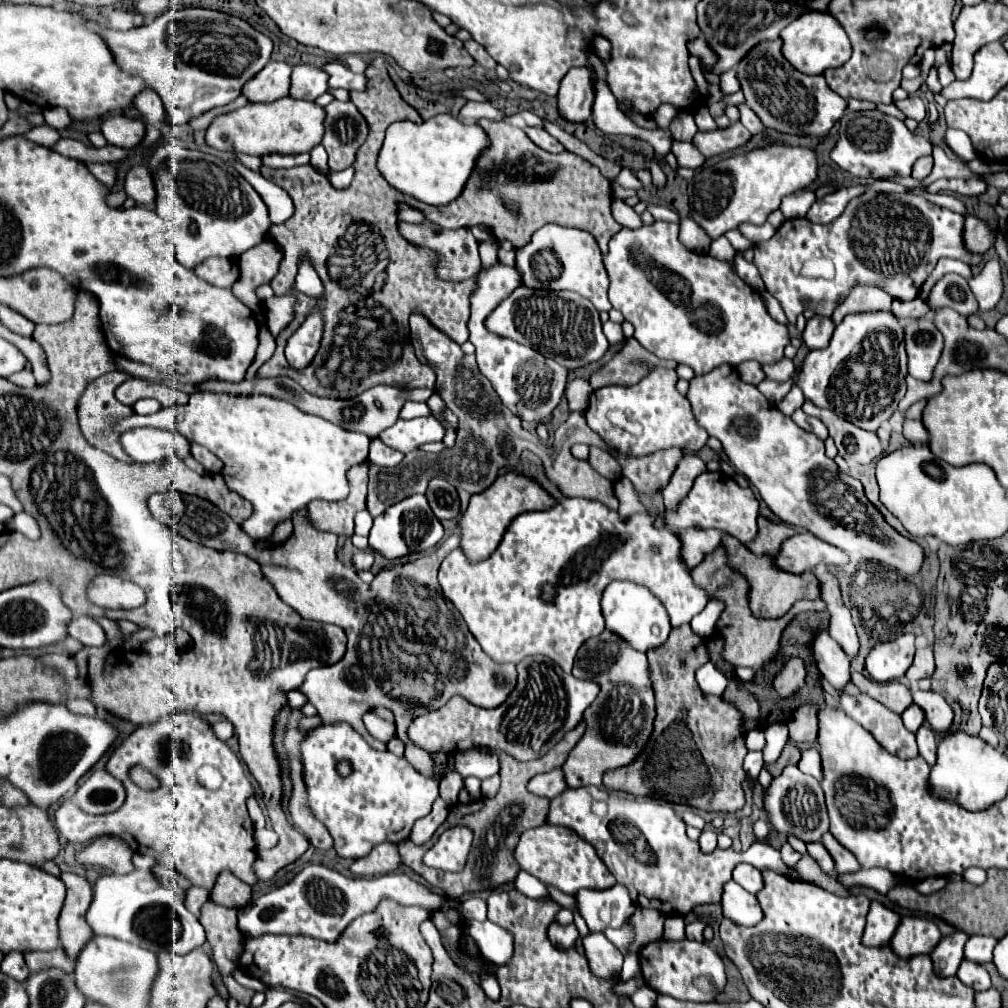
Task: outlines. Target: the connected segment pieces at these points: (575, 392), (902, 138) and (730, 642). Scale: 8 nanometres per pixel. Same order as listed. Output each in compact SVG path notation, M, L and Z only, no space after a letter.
M583 377L569 379L567 391L565 391L569 411L583 411L587 407L587 403L589 403L591 393L593 393L593 389L591 389L587 379L583 379Z
M877 109L847 113L841 117L839 139L831 151L831 159L847 173L861 179L879 179L889 175L909 177L911 167L919 157L931 155L933 145L929 139L911 133L897 117L885 115Z
M719 545L715 549L715 553L709 553L695 569L693 569L693 577L695 581L699 581L699 585L703 585L711 597L723 599L727 609L723 611L723 615L717 621L717 631L725 637L725 651L723 657L725 661L729 661L735 667L765 667L767 663L773 663L779 655L781 649L781 633L783 629L791 623L793 617L797 617L803 611L823 611L825 609L825 601L821 599L813 599L813 601L799 601L797 605L791 607L791 611L785 617L779 619L761 619L755 617L749 609L749 583L747 579L735 571L733 567L729 567L727 563L727 551L723 545Z

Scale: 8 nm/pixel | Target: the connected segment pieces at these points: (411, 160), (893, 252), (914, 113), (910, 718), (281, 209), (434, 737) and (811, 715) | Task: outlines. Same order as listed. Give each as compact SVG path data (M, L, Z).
M449 113L435 115L419 125L413 121L395 121L389 125L379 153L379 171L395 189L429 205L447 205L461 195L477 159L489 145L491 141L481 125L461 123Z
M867 191L851 199L845 213L829 225L817 225L807 219L785 221L769 241L757 243L753 247L755 249L753 263L759 267L767 291L779 303L783 303L783 311L789 323L795 323L797 315L801 315L805 309L813 309L817 311L817 315L831 317L835 305L839 305L839 301L847 297L847 289L851 289L851 285L857 283L875 285L891 293L895 299L911 301L919 295L925 279L931 275L941 257L961 259L971 267L979 265L983 261L983 253L971 253L969 249L965 249L963 223L965 223L963 215L937 207L927 199L913 197L907 193Z
M907 97L903 101L895 101L897 109L903 111L905 117L913 117L915 121L923 121L925 115L927 115L927 109L925 109L925 103L921 97Z
M911 705L911 707L907 707L905 709L905 713L901 715L903 717L903 723L907 725L907 729L911 729L913 733L923 725L923 721L925 721L925 713L923 713L923 709L919 707L919 705Z
M233 163L235 169L259 191L261 199L265 201L267 209L269 209L269 215L271 215L271 221L273 223L283 223L287 221L291 215L293 215L293 201L291 197L287 195L287 191L283 191L279 185L275 185L273 181L265 179L259 171L253 171L253 169L247 169L245 165L241 163Z
M529 655L519 661L517 677L519 681L515 691L507 697L503 705L495 709L483 709L469 703L465 697L453 697L441 709L429 711L413 719L413 723L409 725L411 741L429 753L447 751L453 754L474 747L489 747L501 749L519 761L531 761L543 757L555 743L559 743L561 737L581 721L583 711L599 695L599 685L595 681L577 679L543 655Z
M801 705L795 709L791 721L789 721L789 737L795 741L817 741L819 733L819 705Z

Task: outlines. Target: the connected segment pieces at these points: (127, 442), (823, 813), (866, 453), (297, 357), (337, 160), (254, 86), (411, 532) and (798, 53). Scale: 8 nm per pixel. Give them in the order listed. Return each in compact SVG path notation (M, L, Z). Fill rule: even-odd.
M137 427L121 435L123 449L137 463L153 463L167 459L171 453L185 459L191 457L191 443L175 429Z
M789 765L783 769L779 777L771 781L765 789L763 809L767 813L769 825L783 835L795 835L803 841L821 841L821 837L829 831L829 815L825 807L825 797L819 781L811 775L805 775L797 765Z
M811 401L803 403L803 411L807 415L815 415L819 417L827 429L829 429L829 437L833 437L839 453L849 461L853 455L853 461L857 461L859 465L867 465L869 461L877 459L883 453L883 447L879 443L879 437L871 431L863 431L859 427L855 427L853 423L849 423L847 419L839 417L837 413L833 413L831 409L821 409L817 405L813 405Z
M315 305L303 325L289 337L285 347L287 363L295 369L305 369L319 351L319 343L323 339L323 313L321 307Z
M333 101L327 107L323 147L329 153L329 169L349 167L349 147L361 147L367 139L367 121L353 103Z
M271 61L263 71L259 71L245 87L243 95L255 101L275 101L279 97L289 95L293 67L285 61Z
M411 495L393 507L389 507L383 515L375 517L373 529L369 533L369 547L375 549L377 553L385 555L387 559L399 559L411 551L409 543L413 541L413 551L427 551L435 547L443 537L443 525L441 521L433 515L427 497L425 495Z
M807 11L799 15L795 21L791 21L783 33L783 55L787 55L787 61L795 65L795 69L803 73L823 73L825 69L839 67L851 57L851 43L847 33L843 31L841 23L829 13L829 11Z

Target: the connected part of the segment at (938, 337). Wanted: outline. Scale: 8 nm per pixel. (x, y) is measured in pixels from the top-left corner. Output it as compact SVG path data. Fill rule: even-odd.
M913 319L905 325L909 373L919 381L931 381L943 351L943 335L929 319Z

